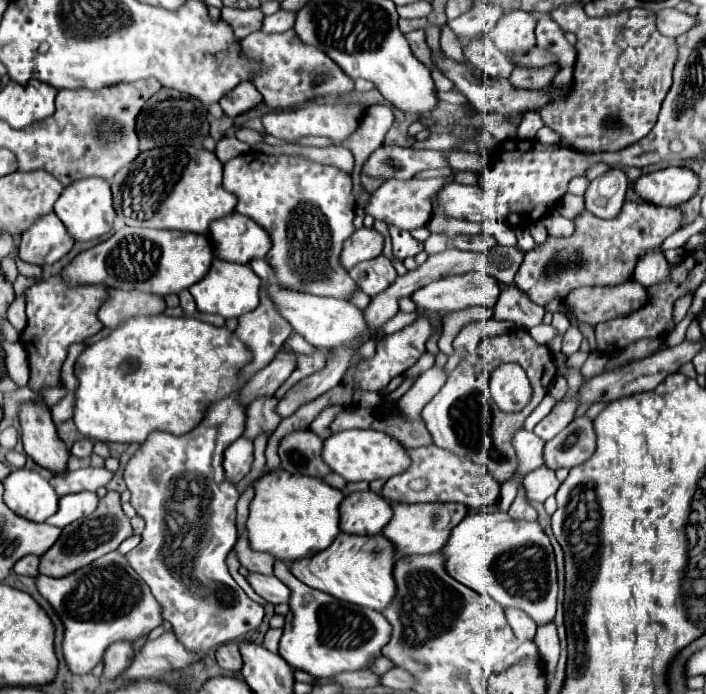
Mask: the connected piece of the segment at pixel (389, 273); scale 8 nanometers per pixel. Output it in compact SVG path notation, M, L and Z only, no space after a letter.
M381 254L373 260L367 260L363 264L357 264L355 268L351 268L349 276L357 282L357 286L363 292L367 292L369 296L377 296L381 290L385 290L397 278L397 272L391 266L391 260Z

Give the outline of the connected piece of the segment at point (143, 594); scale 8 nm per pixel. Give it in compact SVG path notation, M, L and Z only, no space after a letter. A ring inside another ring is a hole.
M119 552L105 554L103 558L85 566L65 578L35 578L39 594L57 610L65 624L63 658L71 674L89 674L101 660L109 644L117 640L137 640L161 626L161 606L155 602L149 586L127 564ZM93 574L93 580L91 580Z

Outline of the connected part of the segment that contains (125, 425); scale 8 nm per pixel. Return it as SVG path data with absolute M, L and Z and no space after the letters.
M135 316L125 318L107 338L85 348L85 352L75 362L75 376L79 386L75 388L75 410L73 422L77 430L93 440L103 442L137 442L143 444L147 436L155 430L169 434L187 434L193 430L203 410L227 396L231 388L239 386L239 370L251 360L251 352L223 326L215 328L211 324L199 322L193 316Z

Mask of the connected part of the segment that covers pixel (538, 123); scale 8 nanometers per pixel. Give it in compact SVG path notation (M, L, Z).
M527 112L523 116L523 122L519 124L519 136L521 138L535 138L535 134L541 126L543 126L543 120L541 120L539 112Z

